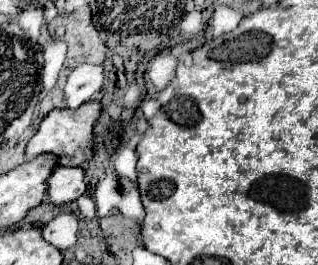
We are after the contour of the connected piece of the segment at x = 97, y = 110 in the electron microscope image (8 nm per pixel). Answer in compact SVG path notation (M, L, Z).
M97 100L85 102L75 110L61 108L61 110L49 112L43 118L37 134L27 144L27 160L33 160L39 154L51 152L51 154L59 156L61 166L81 166L81 164L85 164L87 160L91 160L93 150L95 150L93 126L99 120L99 116L101 116L101 102L97 102Z

